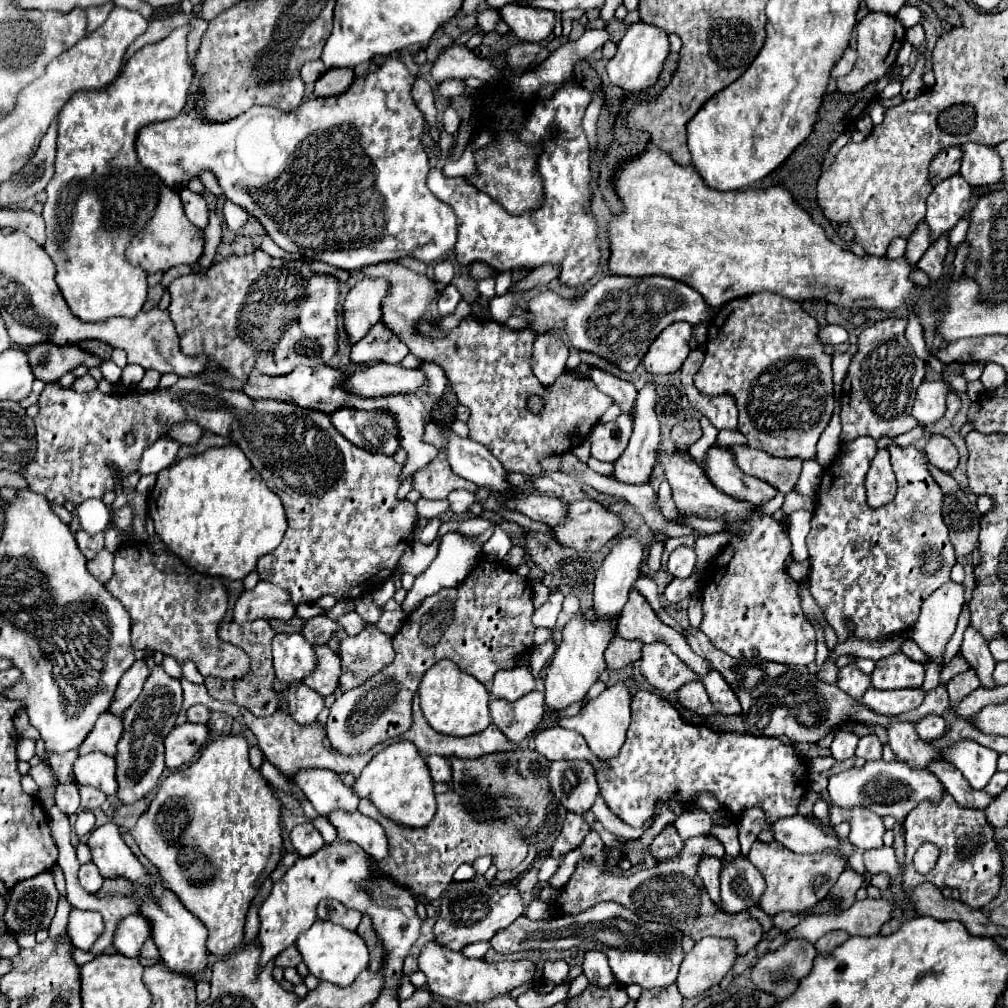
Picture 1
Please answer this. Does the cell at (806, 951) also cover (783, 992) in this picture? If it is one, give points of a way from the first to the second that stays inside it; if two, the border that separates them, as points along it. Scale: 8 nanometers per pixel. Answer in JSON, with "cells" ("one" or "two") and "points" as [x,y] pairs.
{"cells":"one","points":[[791,970]]}

